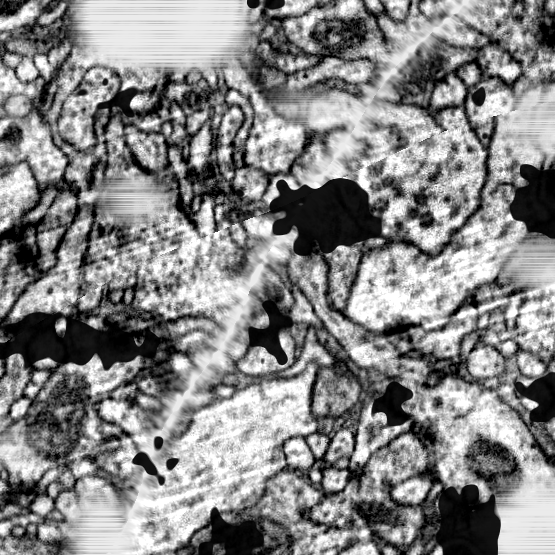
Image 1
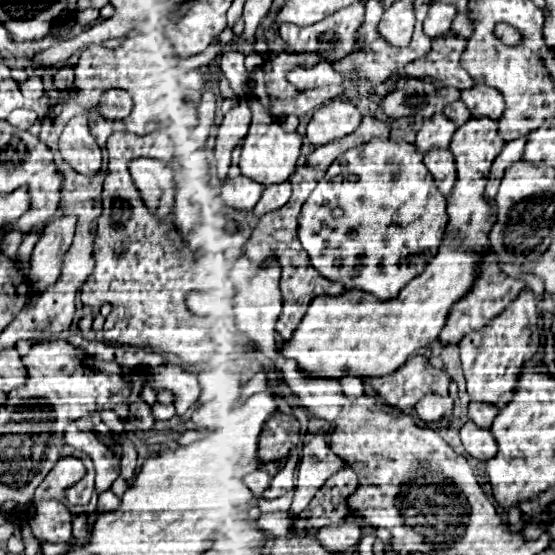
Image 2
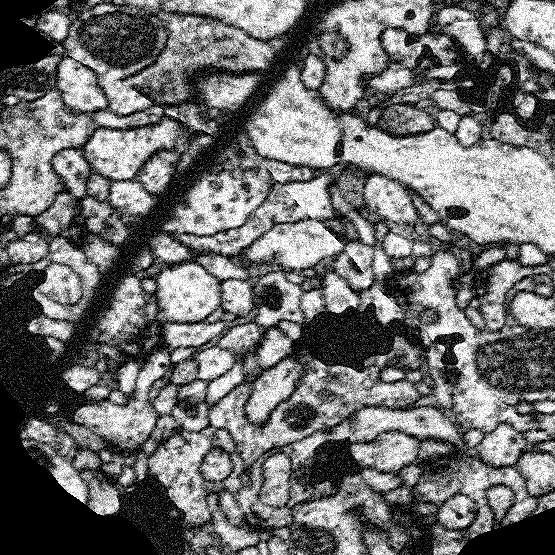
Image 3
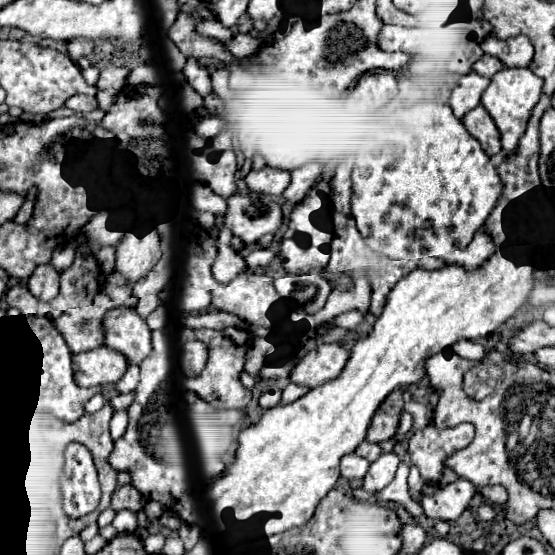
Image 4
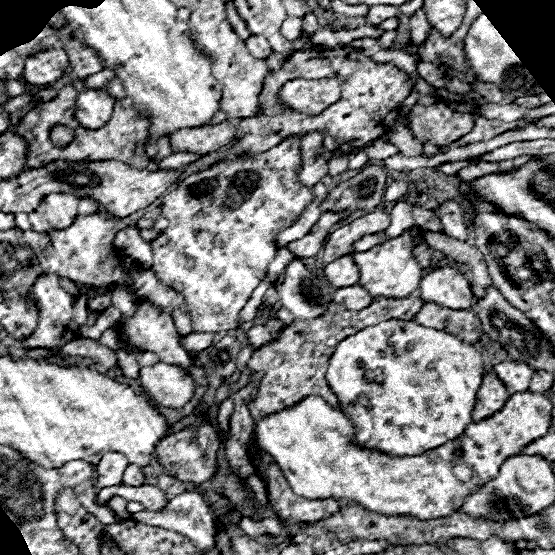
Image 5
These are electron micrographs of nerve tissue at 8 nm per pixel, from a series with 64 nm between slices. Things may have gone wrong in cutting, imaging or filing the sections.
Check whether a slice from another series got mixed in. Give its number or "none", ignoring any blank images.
none

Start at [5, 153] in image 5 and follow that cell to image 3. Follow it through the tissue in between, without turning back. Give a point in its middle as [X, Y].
[541, 473]

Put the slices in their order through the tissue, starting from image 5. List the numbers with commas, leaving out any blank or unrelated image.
5, 1, 2, 3, 4

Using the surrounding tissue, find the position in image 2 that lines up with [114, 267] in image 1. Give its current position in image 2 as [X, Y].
[109, 287]

